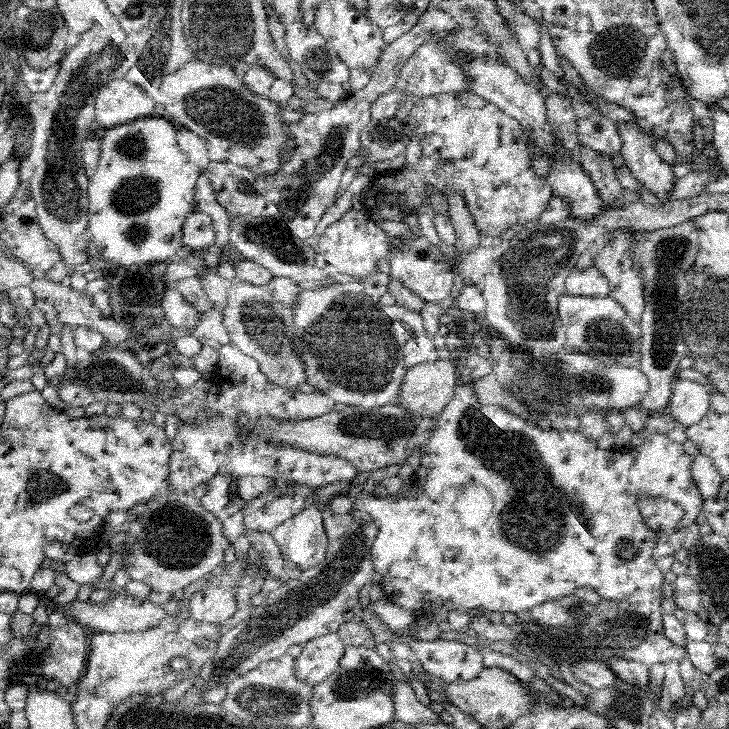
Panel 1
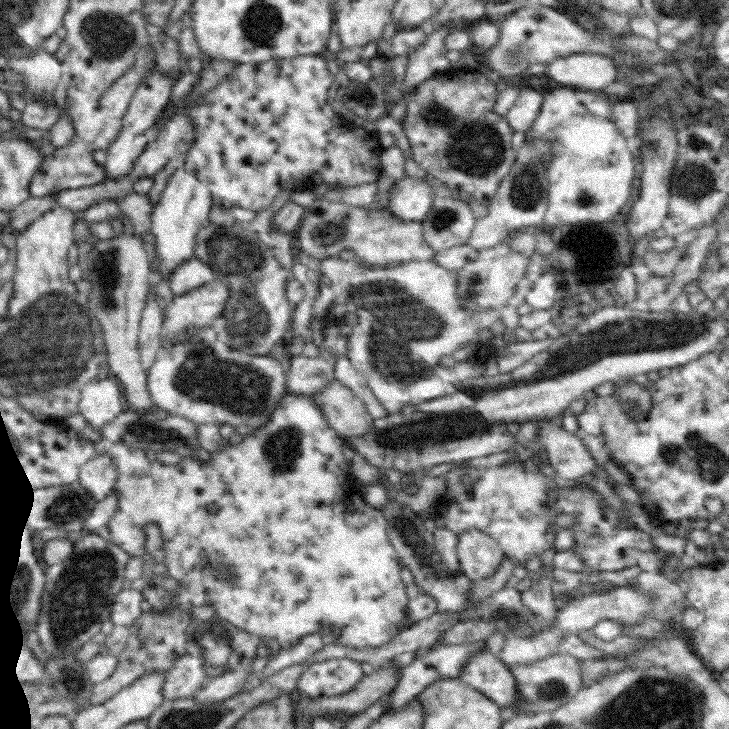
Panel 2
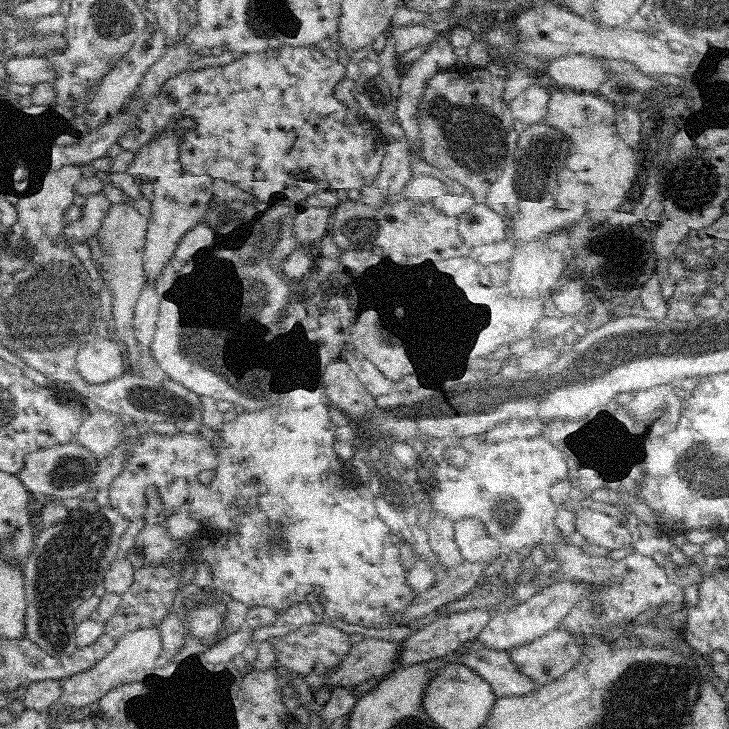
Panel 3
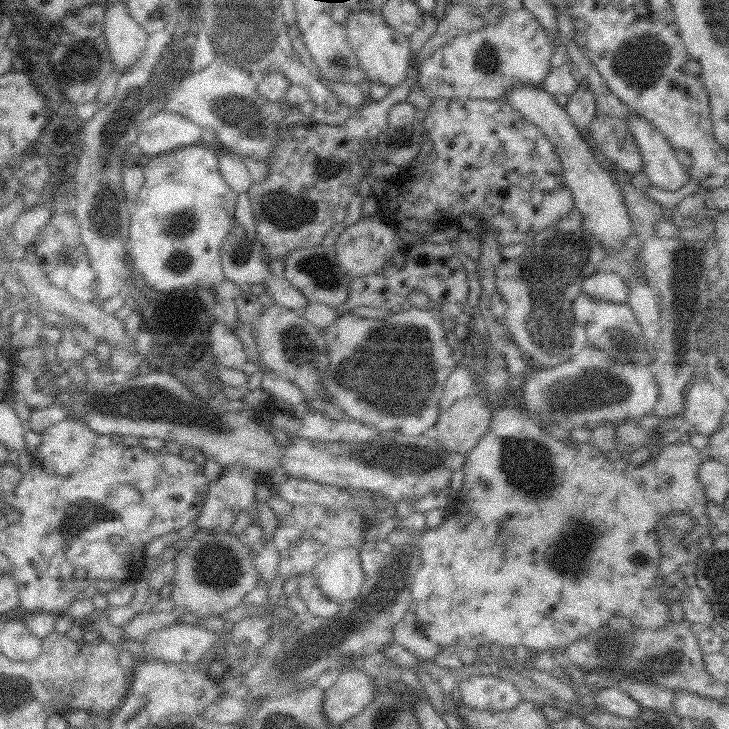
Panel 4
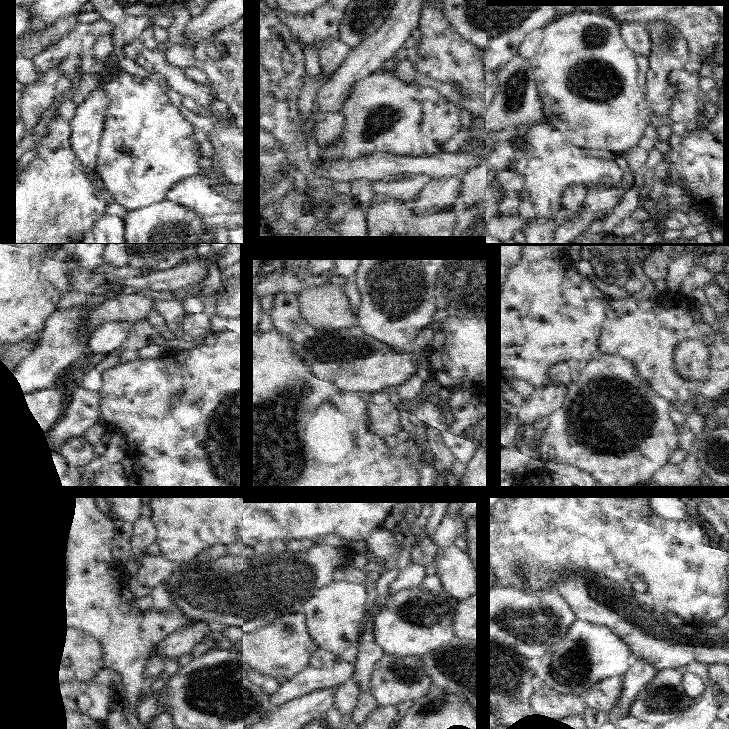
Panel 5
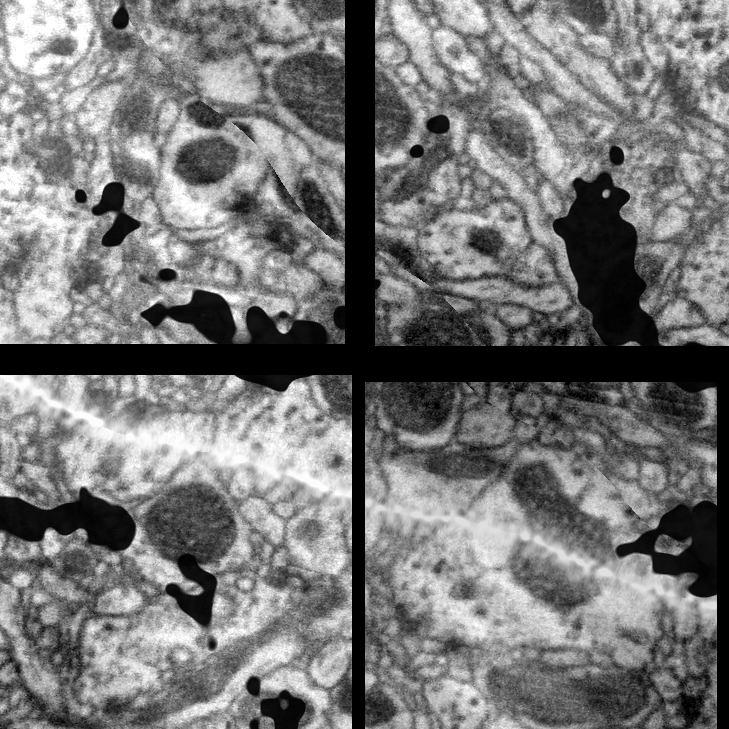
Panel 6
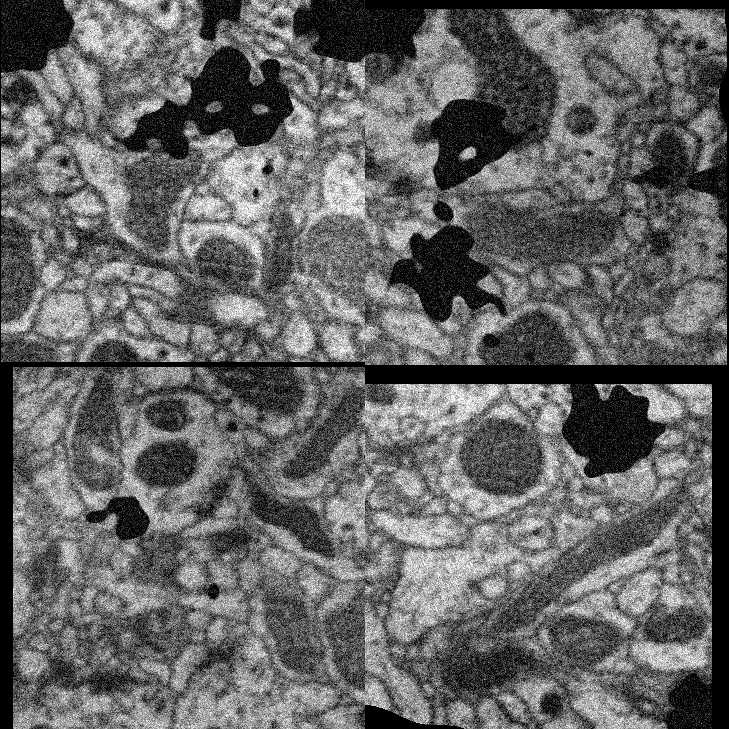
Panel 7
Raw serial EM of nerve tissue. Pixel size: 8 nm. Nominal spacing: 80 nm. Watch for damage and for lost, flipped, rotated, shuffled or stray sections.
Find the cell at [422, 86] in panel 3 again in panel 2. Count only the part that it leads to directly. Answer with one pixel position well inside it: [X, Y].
[426, 62]

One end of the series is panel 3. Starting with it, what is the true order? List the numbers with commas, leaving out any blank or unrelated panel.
3, 2, 4, 1, 7, 6, 5

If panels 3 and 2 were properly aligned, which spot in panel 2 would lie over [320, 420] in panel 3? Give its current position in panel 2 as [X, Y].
[324, 447]

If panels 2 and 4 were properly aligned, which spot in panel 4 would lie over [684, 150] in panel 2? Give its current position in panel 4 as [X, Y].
[75, 221]

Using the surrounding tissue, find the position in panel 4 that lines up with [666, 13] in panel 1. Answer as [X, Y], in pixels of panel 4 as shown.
[690, 22]

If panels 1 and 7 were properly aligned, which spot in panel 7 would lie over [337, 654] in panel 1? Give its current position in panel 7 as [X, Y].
[650, 595]

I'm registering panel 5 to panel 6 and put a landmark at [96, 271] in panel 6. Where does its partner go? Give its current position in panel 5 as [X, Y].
[700, 196]

